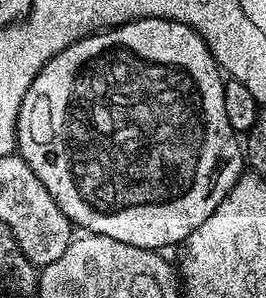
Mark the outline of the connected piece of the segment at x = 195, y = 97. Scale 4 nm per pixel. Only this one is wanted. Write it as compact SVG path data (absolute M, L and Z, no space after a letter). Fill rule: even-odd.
M146 16L143 20L129 20L127 24L85 35L47 60L34 78L30 90L26 90L16 123L18 155L28 163L30 170L34 170L34 174L38 174L38 182L50 190L50 198L58 202L62 214L66 214L77 229L106 238L118 238L118 242L126 242L130 246L168 250L166 248L172 248L174 242L186 238L187 228L194 226L194 222L198 222L210 206L214 206L215 200L223 195L228 186L236 185L246 168L241 141L240 144L236 141L239 140L238 134L226 119L226 106L222 103L224 81L222 69L204 39L182 22Z

